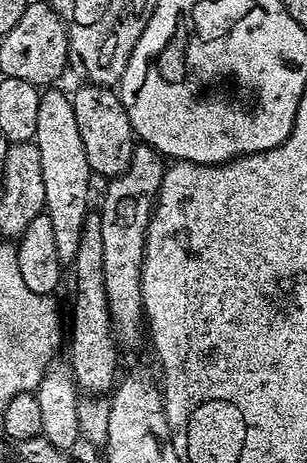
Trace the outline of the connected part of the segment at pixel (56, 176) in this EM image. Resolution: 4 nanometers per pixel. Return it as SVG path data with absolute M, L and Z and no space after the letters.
M57 89L41 91L39 114L35 116L33 142L39 149L43 172L44 214L51 217L55 229L55 249L63 265L71 265L79 253L79 237L83 231L86 215L90 214L89 179L91 172L87 153L83 150L83 137L79 137L79 124L75 122L73 100Z

